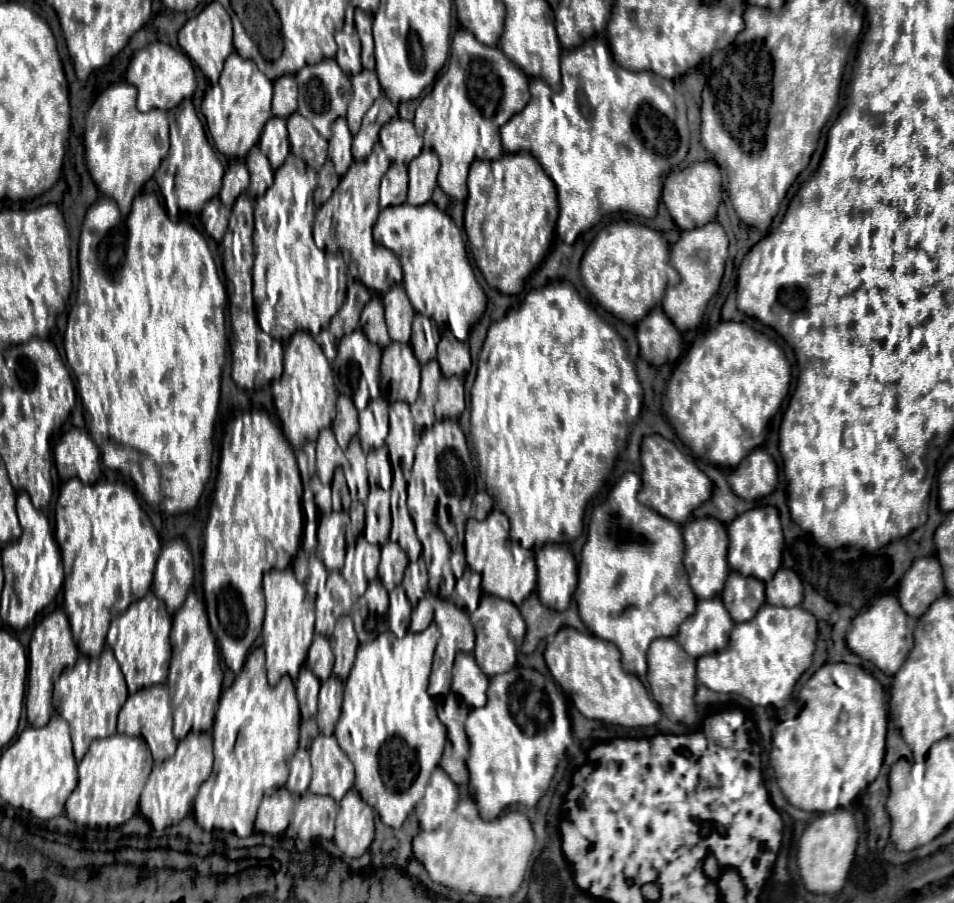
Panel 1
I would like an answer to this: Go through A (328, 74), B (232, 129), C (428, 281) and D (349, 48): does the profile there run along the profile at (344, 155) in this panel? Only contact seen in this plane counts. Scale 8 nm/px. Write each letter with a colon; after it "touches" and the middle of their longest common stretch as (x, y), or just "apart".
A: touches (332, 123)
B: apart
C: apart
D: apart

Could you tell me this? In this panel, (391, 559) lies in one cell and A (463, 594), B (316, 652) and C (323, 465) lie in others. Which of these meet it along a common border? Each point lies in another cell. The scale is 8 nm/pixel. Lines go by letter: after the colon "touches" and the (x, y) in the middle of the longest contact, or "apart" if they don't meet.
A: apart
B: apart
C: apart

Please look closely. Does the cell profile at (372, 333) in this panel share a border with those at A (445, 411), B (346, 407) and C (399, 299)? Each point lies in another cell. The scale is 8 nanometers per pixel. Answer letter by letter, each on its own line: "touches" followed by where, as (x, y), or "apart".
A: apart
B: apart
C: touches (384, 319)

